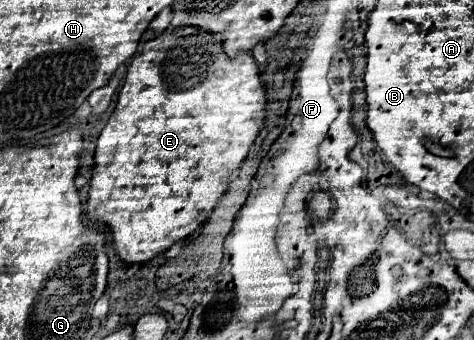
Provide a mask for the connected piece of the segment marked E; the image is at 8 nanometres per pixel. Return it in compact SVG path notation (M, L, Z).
M169 27L143 45L143 51L131 61L131 65L127 69L125 83L117 95L115 111L111 113L105 129L99 135L97 149L95 149L95 169L93 169L89 199L87 199L87 215L91 219L103 221L111 227L115 251L123 261L127 261L127 263L149 261L155 255L167 251L175 241L191 235L203 221L207 221L207 217L219 203L221 195L227 191L229 175L239 169L241 161L247 157L249 147L253 145L255 137L259 135L259 131L263 127L265 105L267 105L267 91L259 79L257 61L253 59L253 55L249 51L239 51L235 57L227 57L227 53L223 51L223 41L219 39L217 33L205 33L199 27L175 27L175 29Z

